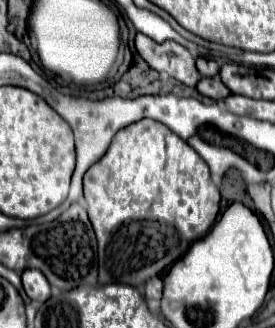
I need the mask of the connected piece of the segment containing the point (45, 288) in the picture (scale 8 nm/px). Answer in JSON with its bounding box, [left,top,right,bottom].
[22,268,50,302]

